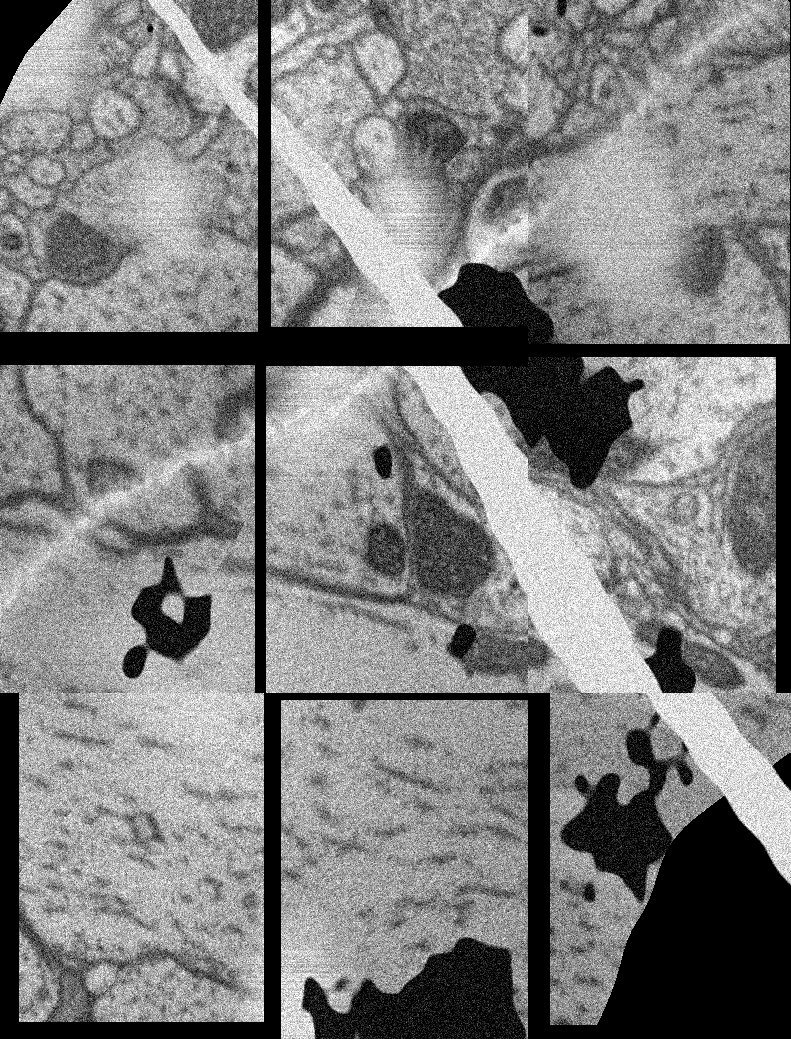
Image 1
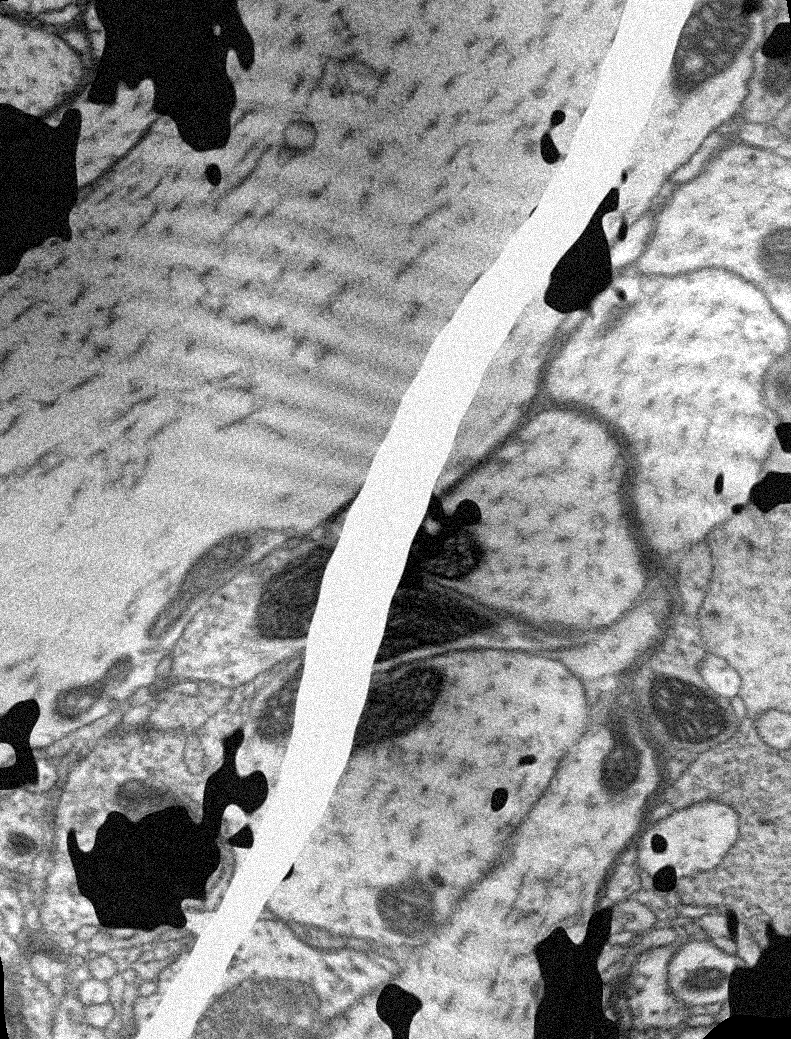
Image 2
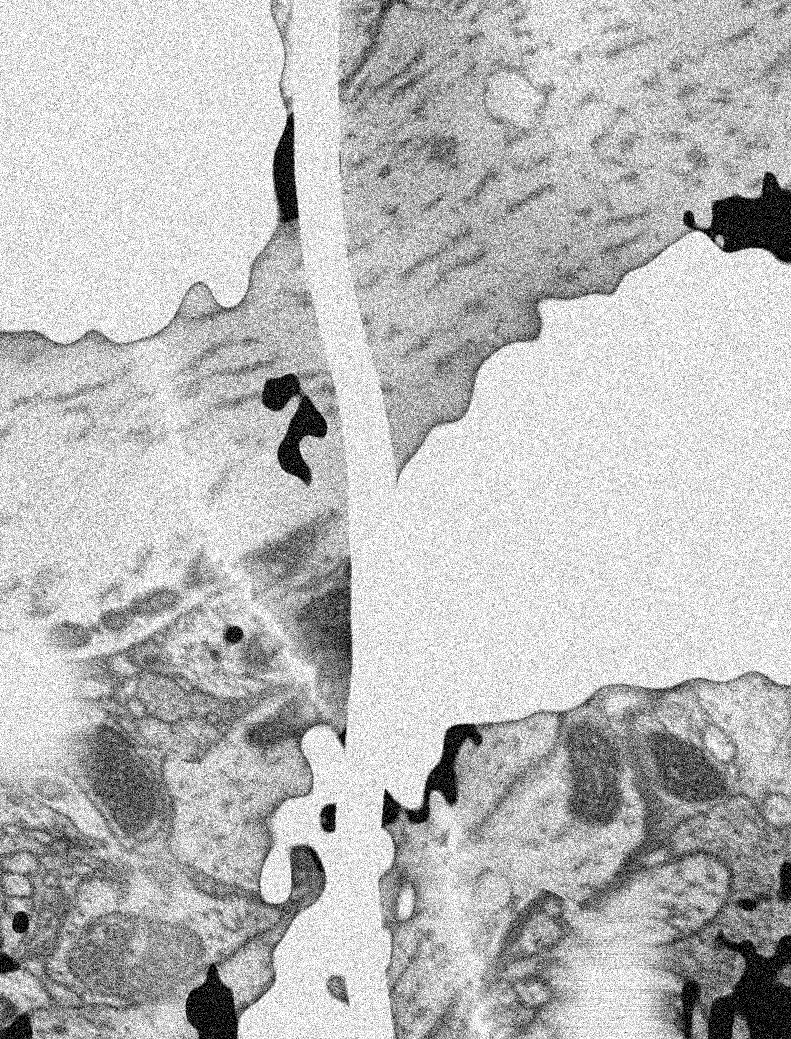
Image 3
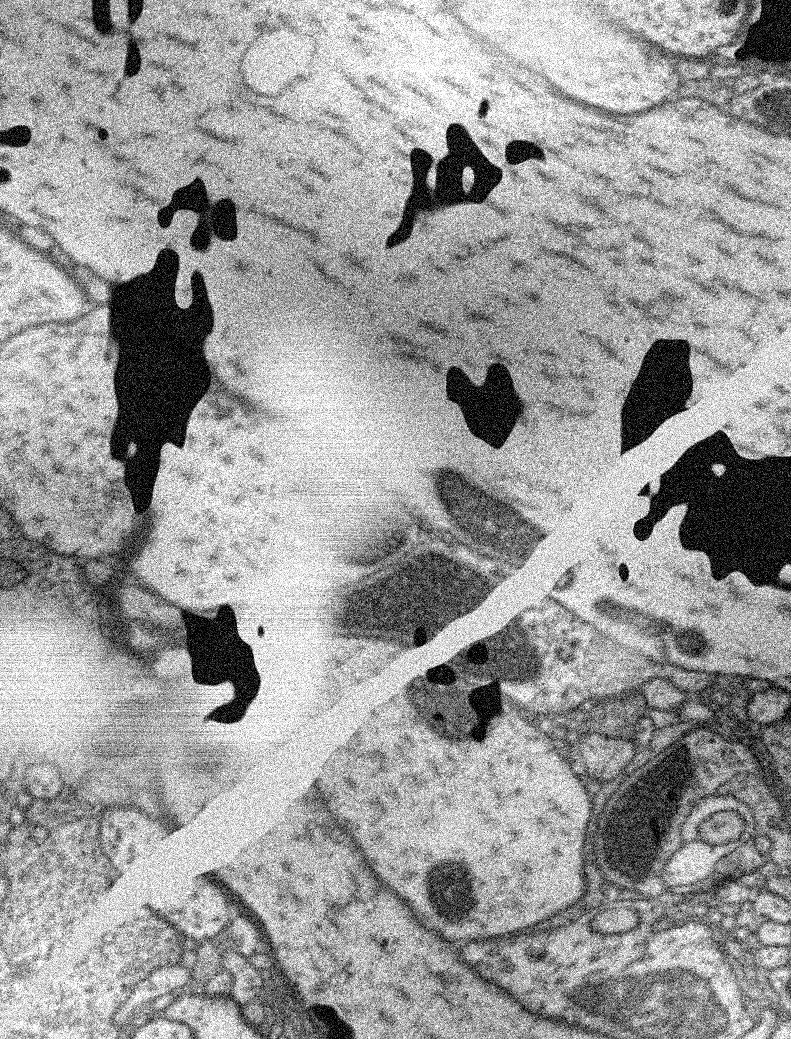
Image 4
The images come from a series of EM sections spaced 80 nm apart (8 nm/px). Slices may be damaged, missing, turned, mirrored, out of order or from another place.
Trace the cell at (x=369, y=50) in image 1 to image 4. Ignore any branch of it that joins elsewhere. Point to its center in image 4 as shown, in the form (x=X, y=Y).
(x=41, y=782)

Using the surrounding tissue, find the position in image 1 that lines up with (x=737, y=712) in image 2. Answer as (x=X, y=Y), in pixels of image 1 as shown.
(x=391, y=98)

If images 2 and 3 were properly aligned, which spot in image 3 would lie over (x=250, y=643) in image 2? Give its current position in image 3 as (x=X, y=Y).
(x=245, y=663)

